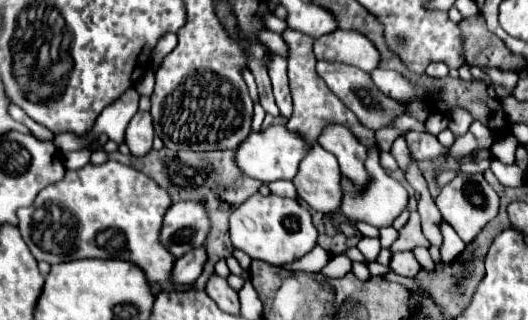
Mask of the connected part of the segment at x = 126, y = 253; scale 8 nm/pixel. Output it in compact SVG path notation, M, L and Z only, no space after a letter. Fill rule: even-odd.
M106 161L104 165L84 165L76 171L66 171L66 177L60 183L48 185L42 189L34 201L34 205L18 209L20 233L26 245L30 247L36 261L48 263L64 263L86 257L102 257L102 259L126 259L140 265L150 283L158 285L162 291L192 291L194 285L176 285L172 281L172 269L176 257L168 253L168 249L160 243L160 229L166 209L172 205L172 199L166 189L162 189L152 177L146 177L142 171L136 171L118 161Z

